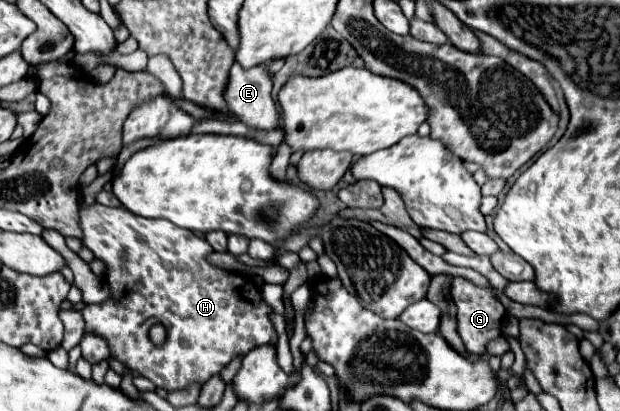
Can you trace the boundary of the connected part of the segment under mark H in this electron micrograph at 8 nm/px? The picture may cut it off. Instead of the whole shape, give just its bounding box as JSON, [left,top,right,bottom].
[80,203,276,393]

